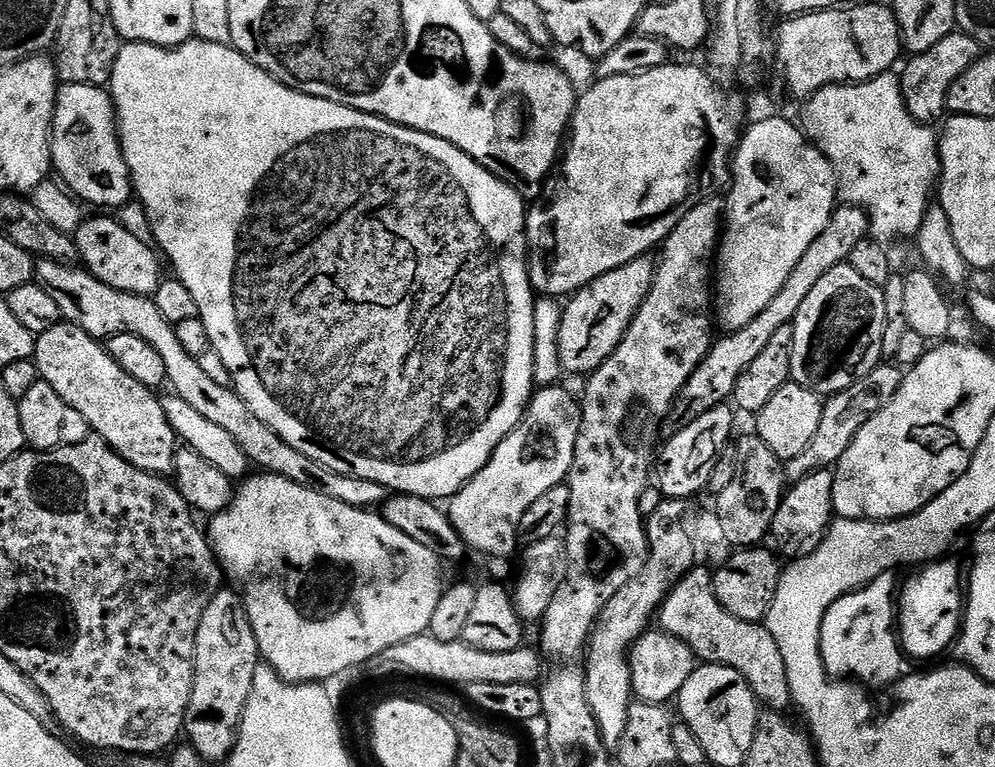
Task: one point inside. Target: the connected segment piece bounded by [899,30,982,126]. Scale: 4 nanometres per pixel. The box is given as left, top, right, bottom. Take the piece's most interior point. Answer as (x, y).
(924, 84)

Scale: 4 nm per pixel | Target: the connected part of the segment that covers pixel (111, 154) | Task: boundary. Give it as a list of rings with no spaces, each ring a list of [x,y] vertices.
[[[66,84],[57,91],[56,113],[52,119],[52,167],[63,187],[85,205],[97,204],[100,207],[97,209],[100,210],[119,210],[133,199],[132,171],[128,169],[128,163],[120,149],[116,105],[104,88]]]

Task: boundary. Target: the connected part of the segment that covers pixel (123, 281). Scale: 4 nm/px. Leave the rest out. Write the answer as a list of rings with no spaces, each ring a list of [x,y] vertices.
[[[108,214],[96,215],[100,216],[93,220],[85,219],[74,233],[83,267],[102,282],[106,282],[106,286],[114,286],[114,290],[122,290],[135,296],[152,296],[159,290],[162,281],[162,260],[154,251],[153,245],[134,238],[123,228],[119,219],[112,217],[111,220],[108,217],[111,215]]]

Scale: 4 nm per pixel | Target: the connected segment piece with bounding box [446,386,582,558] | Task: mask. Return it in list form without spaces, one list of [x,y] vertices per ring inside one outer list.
[[[564,386],[540,388],[528,403],[524,417],[518,422],[516,429],[494,450],[488,465],[447,501],[448,519],[473,553],[481,552],[487,558],[508,558],[518,548],[522,514],[526,514],[526,510],[530,510],[530,506],[534,506],[534,502],[538,502],[538,498],[542,498],[546,490],[565,483],[568,479],[576,453],[581,411],[581,401],[577,397],[575,400]]]

